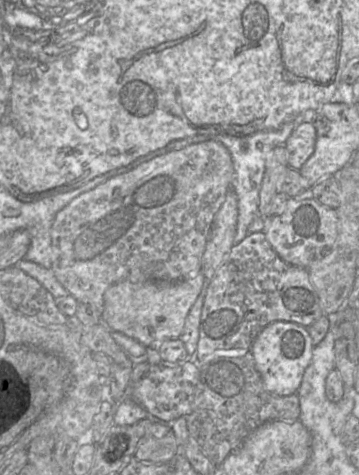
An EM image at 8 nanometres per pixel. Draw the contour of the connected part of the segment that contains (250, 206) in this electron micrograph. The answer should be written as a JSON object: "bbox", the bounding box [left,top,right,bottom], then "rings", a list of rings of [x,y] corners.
{"bbox":[154,123,296,244],"rings":[[[286,123],[278,129],[257,131],[249,135],[229,135],[225,133],[197,134],[168,143],[165,147],[155,150],[154,157],[209,140],[220,142],[229,150],[234,166],[232,189],[237,195],[238,200],[237,230],[234,237],[234,244],[237,244],[246,237],[249,225],[253,222],[256,216],[260,216],[258,210],[259,193],[269,154],[276,146],[285,144],[295,128],[296,127],[293,124]]]}

